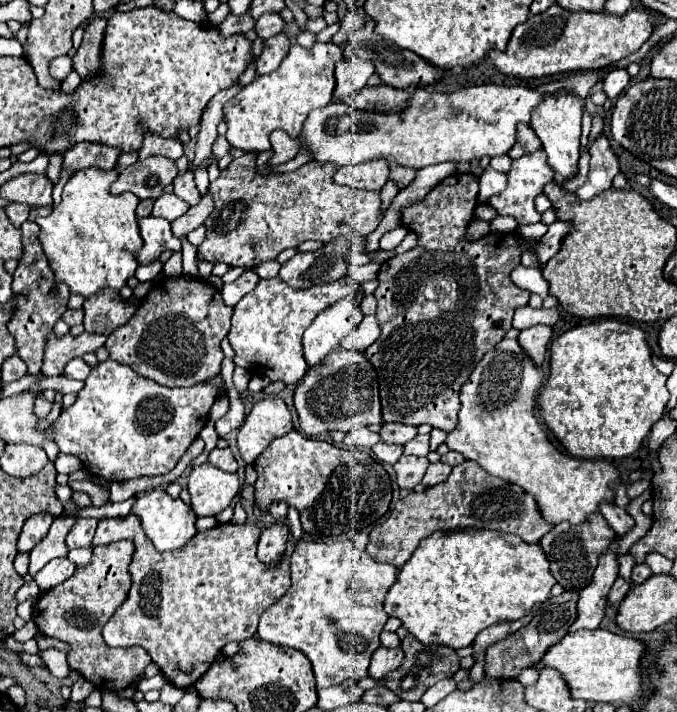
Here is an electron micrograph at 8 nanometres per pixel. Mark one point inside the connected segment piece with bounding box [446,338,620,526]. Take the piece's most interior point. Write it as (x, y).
(498, 428)

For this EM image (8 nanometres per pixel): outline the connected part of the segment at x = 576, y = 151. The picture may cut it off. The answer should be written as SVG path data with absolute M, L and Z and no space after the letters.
M570 90L558 92L558 96L546 96L546 100L534 108L534 120L530 122L530 128L538 134L542 140L542 146L548 154L548 164L552 170L564 178L570 178L578 172L578 160L580 160L580 136L582 136L582 104L584 100L572 94Z

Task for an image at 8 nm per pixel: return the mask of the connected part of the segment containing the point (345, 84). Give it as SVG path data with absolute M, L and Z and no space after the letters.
M342 58L336 64L336 90L334 90L334 102L342 100L342 96L360 92L368 78L374 72L372 60L360 60L360 58Z

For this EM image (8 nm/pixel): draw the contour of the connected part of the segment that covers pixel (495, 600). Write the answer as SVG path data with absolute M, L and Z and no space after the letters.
M454 530L434 532L424 538L410 560L400 568L396 584L390 588L384 610L394 616L402 626L418 638L422 644L448 644L450 648L466 648L474 642L476 634L498 622L512 622L532 612L534 604L542 604L550 596L550 588L556 584L550 574L546 554L538 544L526 544L522 538L504 532L490 530Z

